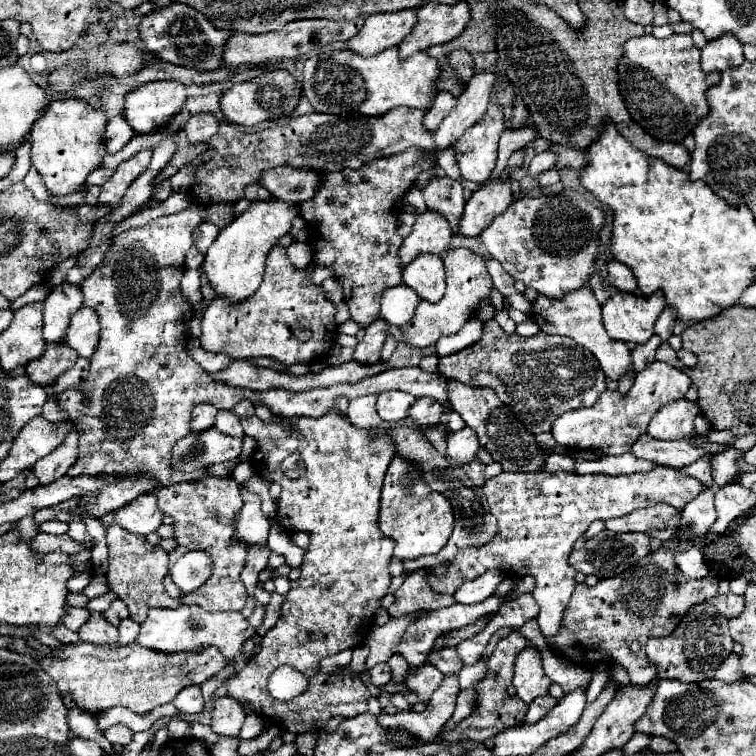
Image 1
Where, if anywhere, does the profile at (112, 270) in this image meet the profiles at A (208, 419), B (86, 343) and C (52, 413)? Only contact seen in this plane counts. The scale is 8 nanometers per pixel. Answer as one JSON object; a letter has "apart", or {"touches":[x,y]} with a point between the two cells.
{"A":{"touches":[195,407]},"B":{"touches":[99,326]},"C":{"touches":[64,411]}}

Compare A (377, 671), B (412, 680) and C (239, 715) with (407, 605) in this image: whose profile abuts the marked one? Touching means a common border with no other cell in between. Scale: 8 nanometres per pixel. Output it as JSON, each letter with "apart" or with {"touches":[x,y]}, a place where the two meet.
{"A":"apart","B":"apart","C":"apart"}

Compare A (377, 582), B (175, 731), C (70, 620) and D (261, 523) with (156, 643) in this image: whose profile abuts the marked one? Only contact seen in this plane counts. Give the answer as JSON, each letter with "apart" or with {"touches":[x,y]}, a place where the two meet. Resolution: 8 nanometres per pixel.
{"A":{"touches":[241,669]},"B":"apart","C":"apart","D":"apart"}

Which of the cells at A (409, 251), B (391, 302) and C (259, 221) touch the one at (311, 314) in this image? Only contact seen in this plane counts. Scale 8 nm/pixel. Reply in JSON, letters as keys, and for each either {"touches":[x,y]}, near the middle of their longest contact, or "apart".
{"A":"apart","B":"apart","C":{"touches":[258,286]}}

